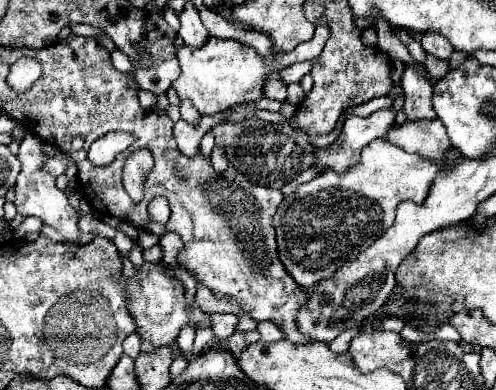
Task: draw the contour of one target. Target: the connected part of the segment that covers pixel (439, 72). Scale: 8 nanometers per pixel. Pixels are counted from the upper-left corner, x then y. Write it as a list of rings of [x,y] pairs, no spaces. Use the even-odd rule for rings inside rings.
[[[428,56],[424,66],[426,66],[426,70],[430,72],[430,76],[434,76],[434,78],[438,78],[438,80],[442,80],[442,76],[446,76],[446,72],[450,72],[448,62],[446,62],[446,60],[438,60],[438,58],[434,58],[434,56]]]

